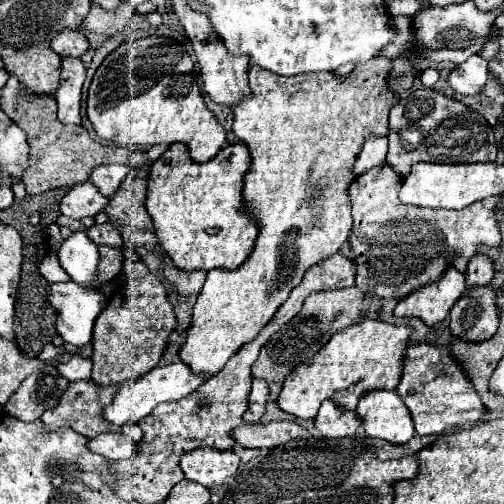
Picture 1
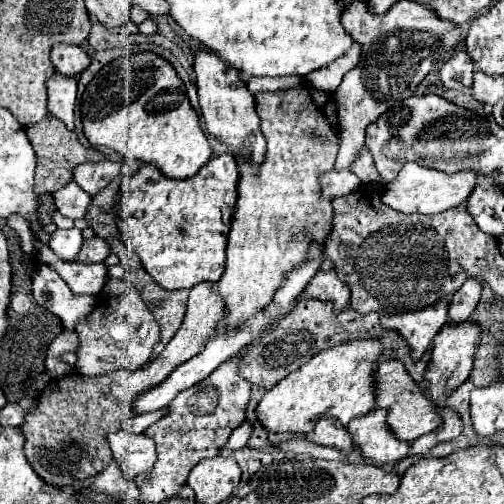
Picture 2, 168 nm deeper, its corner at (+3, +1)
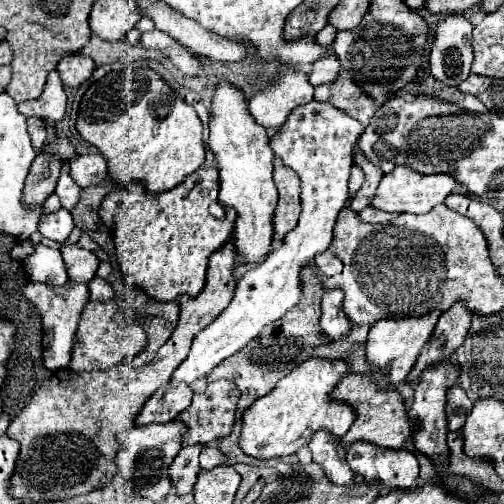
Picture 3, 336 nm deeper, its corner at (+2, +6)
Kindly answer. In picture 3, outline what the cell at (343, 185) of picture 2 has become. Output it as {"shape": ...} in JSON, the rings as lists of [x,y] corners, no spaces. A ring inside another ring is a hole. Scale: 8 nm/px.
{"shape":[[[312,100],[294,108],[280,132],[270,136],[272,152],[300,178],[300,222],[282,238],[282,244],[278,244],[262,264],[246,270],[238,278],[230,304],[212,324],[196,334],[192,342],[192,354],[188,354],[186,360],[176,368],[170,380],[172,384],[192,384],[198,378],[206,378],[214,366],[242,350],[264,326],[280,320],[292,306],[298,304],[302,296],[300,268],[330,246],[336,216],[348,202],[348,178],[354,164],[352,148],[362,132],[364,126],[344,110],[328,102]]]}

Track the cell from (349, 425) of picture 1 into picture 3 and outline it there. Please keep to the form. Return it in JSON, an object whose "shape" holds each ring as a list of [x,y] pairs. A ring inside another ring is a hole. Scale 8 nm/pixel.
{"shape":[[[326,430],[314,434],[308,444],[312,460],[324,468],[324,474],[330,482],[338,486],[354,486],[354,472],[346,464],[346,450],[338,444],[338,438],[330,436]]]}

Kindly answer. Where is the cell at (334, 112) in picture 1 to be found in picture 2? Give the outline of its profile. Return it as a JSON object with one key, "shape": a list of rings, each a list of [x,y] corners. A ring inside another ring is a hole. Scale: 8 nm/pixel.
{"shape":[[[303,79],[301,85],[281,93],[257,93],[255,103],[261,117],[261,133],[267,141],[267,153],[265,161],[257,169],[253,169],[253,165],[239,165],[239,197],[227,243],[227,267],[213,287],[213,291],[217,291],[217,295],[221,295],[225,301],[229,329],[237,329],[237,325],[249,321],[253,313],[265,309],[265,305],[273,301],[273,293],[285,283],[285,273],[289,273],[289,269],[297,269],[297,265],[303,265],[305,257],[309,257],[309,241],[321,241],[323,251],[325,237],[329,237],[329,229],[333,229],[331,199],[321,197],[319,175],[335,167],[335,157],[341,143],[335,95],[315,89]]]}

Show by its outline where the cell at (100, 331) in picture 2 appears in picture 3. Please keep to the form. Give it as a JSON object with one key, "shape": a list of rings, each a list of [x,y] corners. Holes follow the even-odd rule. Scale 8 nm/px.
{"shape":[[[114,300],[108,302],[88,302],[80,316],[80,326],[76,332],[76,346],[72,350],[70,370],[74,372],[92,372],[92,370],[106,370],[110,366],[116,366],[124,362],[126,358],[136,356],[146,346],[146,334],[144,330],[134,324],[128,326],[118,310],[118,304]]]}

